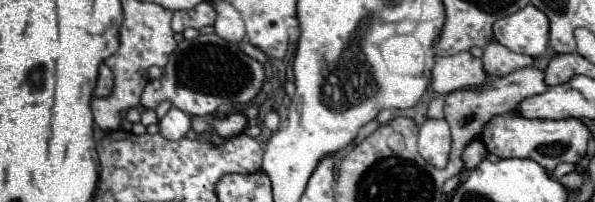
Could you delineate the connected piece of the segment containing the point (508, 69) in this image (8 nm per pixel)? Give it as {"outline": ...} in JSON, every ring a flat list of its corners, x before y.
{"outline":[[490,41,484,47,484,55,482,55,482,63,484,63,484,71,492,77,504,77,506,73,512,73,514,69,524,69,532,65,532,57,522,55,522,53,514,53,510,49,506,49,504,45,500,45,498,41]]}

